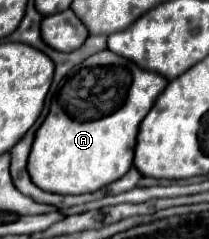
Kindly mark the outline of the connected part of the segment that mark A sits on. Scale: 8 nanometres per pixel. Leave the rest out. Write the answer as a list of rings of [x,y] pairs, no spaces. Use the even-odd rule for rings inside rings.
[[[110,49],[98,51],[80,65],[76,65],[76,69],[72,69],[72,73],[68,73],[66,79],[62,81],[58,95],[50,103],[48,117],[36,131],[36,139],[28,159],[28,173],[34,185],[50,193],[80,195],[94,193],[110,185],[112,181],[120,179],[124,173],[128,173],[128,169],[134,163],[138,125],[152,109],[156,97],[164,91],[166,85],[168,79],[162,77],[160,73],[140,69],[138,65],[112,53]]]

